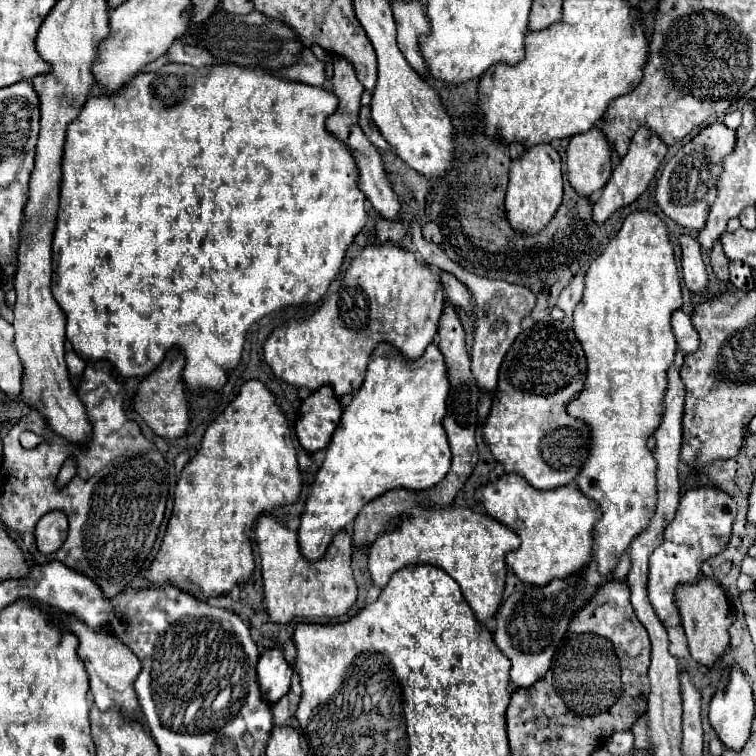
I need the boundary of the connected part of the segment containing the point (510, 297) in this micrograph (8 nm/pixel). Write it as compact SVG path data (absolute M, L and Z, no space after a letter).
M412 223L412 241L416 245L416 253L418 253L420 259L424 259L428 265L438 267L440 271L452 273L474 295L474 301L476 301L476 333L474 333L474 345L472 345L472 375L474 375L476 385L478 385L478 389L482 393L488 393L488 395L494 393L500 363L502 363L506 351L510 349L510 345L514 343L514 339L520 333L520 321L526 315L530 315L530 311L532 311L532 307L536 303L534 293L530 293L526 287L512 285L512 283L506 283L506 281L494 281L494 279L478 277L478 275L462 269L460 265L450 261L446 257L446 253L436 243L424 241L418 223Z

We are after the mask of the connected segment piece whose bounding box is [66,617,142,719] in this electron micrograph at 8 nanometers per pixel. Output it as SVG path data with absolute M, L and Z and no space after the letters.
M70 617L68 621L70 623L66 625L66 629L70 629L80 639L78 655L86 665L86 671L90 677L90 691L98 709L108 711L110 707L120 707L126 717L138 719L140 709L134 693L134 677L138 675L138 669L142 669L138 657L134 657L134 653L130 653L126 645L122 645L120 641L114 641L110 633L94 633L94 629L86 629L86 625L82 625L82 621L74 621L74 617Z

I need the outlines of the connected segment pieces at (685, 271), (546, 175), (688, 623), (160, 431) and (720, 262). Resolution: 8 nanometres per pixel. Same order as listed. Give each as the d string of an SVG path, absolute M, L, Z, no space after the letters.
M682 235L680 237L680 245L682 245L682 275L684 275L684 283L692 293L704 293L708 289L708 285L710 285L710 279L708 279L706 265L702 261L700 245L690 235Z
M550 143L524 149L524 155L514 159L510 165L510 183L506 193L506 215L514 229L526 229L526 233L544 229L562 203L562 183L560 153Z
M700 577L694 585L678 585L674 603L678 607L682 627L688 637L690 655L694 657L694 661L710 667L724 653L730 641L728 627L732 625L732 619L730 619L730 607L728 607L724 587L710 577Z
M172 347L166 355L166 359L158 365L154 373L150 373L138 387L138 393L134 397L136 413L146 421L146 425L160 437L176 439L182 437L190 425L190 405L186 401L186 385L182 379L184 371L184 355L180 347Z
M718 239L715 242L712 253L710 254L711 266L717 278L728 281L729 280L729 260L724 255L721 242Z

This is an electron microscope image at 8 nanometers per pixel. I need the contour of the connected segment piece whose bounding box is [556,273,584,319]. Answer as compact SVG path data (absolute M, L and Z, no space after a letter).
M578 273L574 275L574 279L562 289L556 305L566 313L566 319L572 317L572 311L574 307L578 305L578 301L582 299L582 293L584 293L584 273Z

